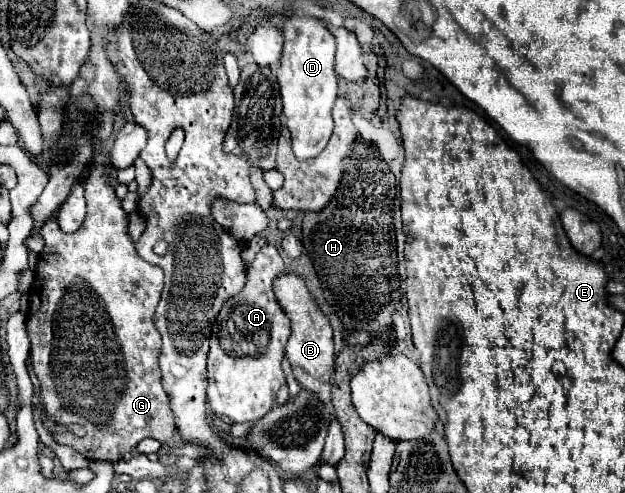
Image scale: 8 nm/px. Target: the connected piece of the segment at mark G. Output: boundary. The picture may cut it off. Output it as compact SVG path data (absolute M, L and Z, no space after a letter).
M95 138L93 142L93 160L89 166L89 176L85 178L85 200L87 200L87 216L83 220L83 226L79 226L79 230L75 230L75 234L63 234L63 230L59 230L59 224L55 218L47 220L41 236L45 240L45 248L39 254L37 266L35 266L35 280L31 284L31 314L27 316L27 332L29 332L29 340L31 340L31 366L33 372L37 374L39 382L41 382L41 392L43 392L43 400L45 400L45 412L51 416L51 420L59 422L59 424L81 424L85 428L85 436L77 438L71 432L65 432L61 436L57 436L59 444L67 444L71 448L75 448L79 454L83 454L87 460L105 460L105 462L117 462L121 460L125 454L129 454L133 448L137 448L137 444L145 438L153 438L159 440L161 444L169 444L173 440L175 434L175 416L171 410L171 400L167 398L167 392L163 390L161 384L161 374L159 374L159 350L161 350L161 336L153 324L153 314L155 308L159 304L159 296L163 290L163 270L159 270L159 266L153 266L149 262L145 262L143 258L139 258L139 254L135 254L135 244L127 232L127 214L121 208L121 200L115 196L115 190L109 182L109 166L105 164L105 144L101 138Z

